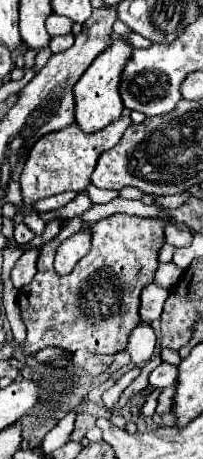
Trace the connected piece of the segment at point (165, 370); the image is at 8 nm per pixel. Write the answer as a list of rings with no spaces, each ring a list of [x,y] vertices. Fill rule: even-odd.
[[[162,362],[156,370],[152,370],[152,374],[148,376],[148,384],[150,386],[156,386],[156,388],[170,388],[176,384],[176,374],[178,374],[178,368],[172,366],[172,364],[166,364]]]

